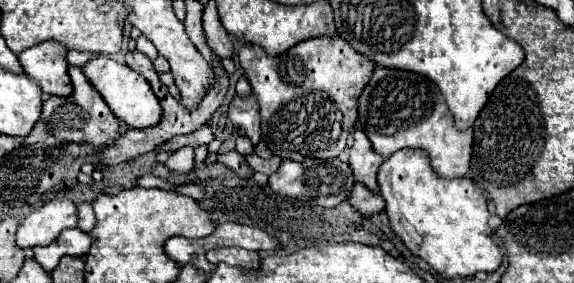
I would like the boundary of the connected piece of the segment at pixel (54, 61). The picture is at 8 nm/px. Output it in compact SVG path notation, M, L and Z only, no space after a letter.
M54 40L38 44L24 50L18 58L24 66L24 72L34 78L44 94L48 96L70 96L72 82L68 76L68 50Z

